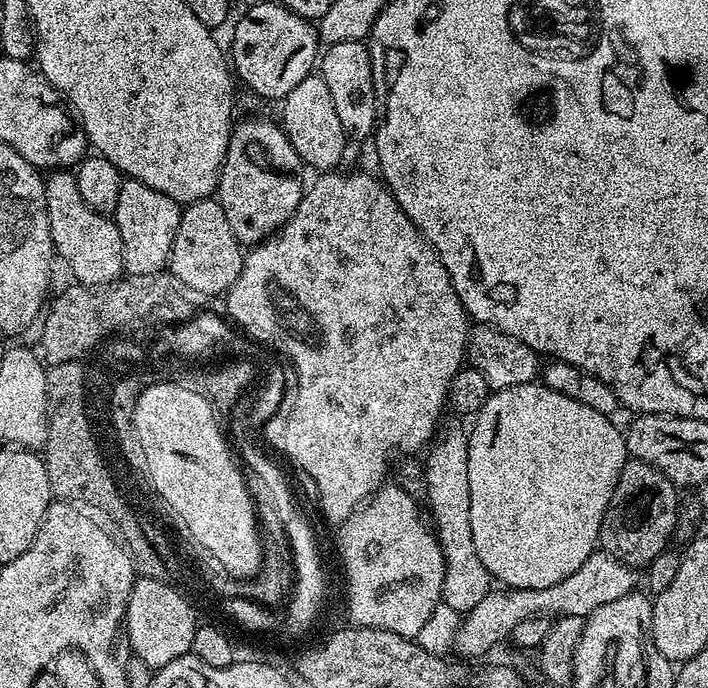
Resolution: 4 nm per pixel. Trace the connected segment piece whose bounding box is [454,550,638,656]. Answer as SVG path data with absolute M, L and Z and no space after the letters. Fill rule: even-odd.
M597 550L590 554L590 558L586 558L586 562L582 562L582 566L578 570L574 570L574 574L570 574L570 578L562 578L562 582L554 582L554 586L549 588L500 590L504 592L493 590L486 598L482 598L482 602L478 602L478 606L474 606L474 610L463 613L460 628L456 634L455 651L460 651L464 656L484 656L495 644L500 644L503 640L505 643L511 637L514 626L518 626L518 622L526 622L526 618L535 616L552 618L582 616L587 618L600 606L606 606L608 602L615 602L618 598L633 592L637 587L636 576L638 576L637 569L627 568L625 564L618 562L613 556L608 556L603 550Z

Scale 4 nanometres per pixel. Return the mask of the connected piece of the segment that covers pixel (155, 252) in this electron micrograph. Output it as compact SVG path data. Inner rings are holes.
M128 178L121 183L114 219L118 234L122 234L122 258L127 275L149 276L155 272L163 272L169 267L181 211L181 205L177 204L174 198L142 182Z

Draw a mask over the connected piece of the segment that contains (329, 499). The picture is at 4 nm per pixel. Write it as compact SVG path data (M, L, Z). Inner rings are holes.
M328 170L317 175L320 177L312 185L307 185L294 214L281 226L279 232L269 236L264 243L247 249L242 274L238 274L234 286L226 293L229 312L227 315L231 323L237 329L245 328L256 340L269 340L278 351L285 352L292 359L292 368L296 371L296 389L291 389L290 395L281 402L277 412L262 424L265 436L263 439L273 453L284 452L285 458L294 467L301 468L312 479L312 484L320 495L320 508L324 511L325 518L336 520L335 522L349 520L352 513L385 483L390 472L388 459L392 452L423 453L429 441L437 435L436 423L439 422L440 415L446 412L448 387L466 364L464 355L468 352L468 324L470 325L469 314L450 282L446 266L442 266L438 254L428 245L424 235L412 225L410 218L400 209L387 187L375 175L363 170L348 173L340 171ZM276 318L290 320L290 334L294 332L296 336L284 336L284 328L276 324Z

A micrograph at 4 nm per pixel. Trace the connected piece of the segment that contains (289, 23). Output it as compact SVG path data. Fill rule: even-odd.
M279 2L256 4L245 10L232 32L230 64L235 79L239 83L241 80L254 95L280 102L302 78L313 75L321 48L318 28L313 21L294 14Z

